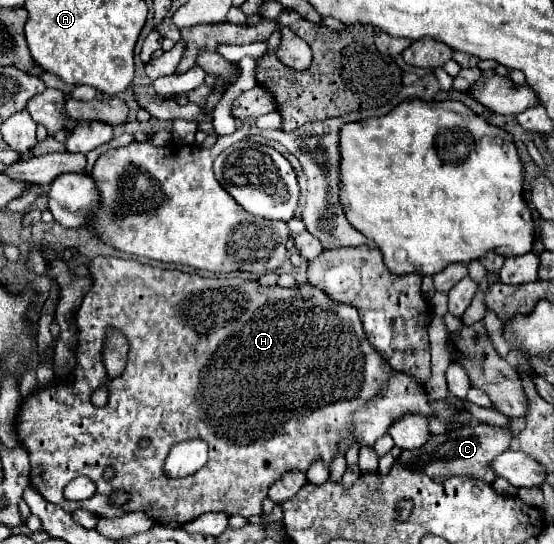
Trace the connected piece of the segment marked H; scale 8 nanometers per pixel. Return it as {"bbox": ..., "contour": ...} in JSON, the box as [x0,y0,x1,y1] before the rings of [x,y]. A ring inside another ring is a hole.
{"bbox":[17,256,467,528],"contour":[[[97,256],[89,262],[89,274],[91,274],[93,284],[91,284],[91,290],[83,298],[83,304],[77,312],[77,328],[79,328],[77,370],[73,372],[73,376],[69,380],[53,380],[53,384],[49,388],[35,390],[29,398],[23,400],[19,414],[17,414],[17,434],[19,434],[23,448],[29,452],[29,458],[31,458],[31,486],[45,500],[61,506],[67,512],[83,508],[83,510],[93,512],[99,518],[117,518],[117,516],[123,516],[127,512],[141,510],[141,512],[149,514],[149,518],[153,518],[155,524],[163,524],[169,528],[179,528],[179,526],[195,520],[197,516],[201,516],[205,512],[223,512],[227,516],[239,514],[239,516],[251,518],[251,516],[263,514],[263,500],[267,498],[269,488],[285,472],[293,472],[293,470],[307,472],[309,466],[313,466],[313,462],[317,462],[317,460],[321,460],[325,466],[331,466],[335,456],[345,454],[351,444],[357,444],[359,448],[373,446],[375,440],[381,434],[385,434],[391,428],[391,424],[395,424],[405,414],[415,412],[415,414],[429,416],[429,418],[435,416],[443,424],[453,424],[459,418],[459,414],[467,412],[461,408],[455,410],[453,404],[449,404],[449,398],[431,400],[425,386],[419,384],[417,380],[413,380],[413,376],[405,376],[403,372],[395,372],[393,368],[389,368],[389,364],[385,364],[381,354],[367,342],[367,336],[363,332],[357,310],[347,306],[347,304],[339,304],[339,302],[331,300],[323,290],[319,290],[311,284],[303,284],[303,286],[295,286],[295,288],[281,288],[281,286],[267,286],[265,288],[265,286],[259,286],[255,280],[245,280],[245,278],[205,278],[205,276],[189,274],[189,272],[181,272],[181,270],[165,270],[165,268],[155,268],[149,264],[135,262],[135,260],[105,258],[105,256]],[[109,330],[121,330],[129,342],[127,364],[125,364],[123,374],[117,378],[109,378],[107,368],[103,364],[103,344],[105,344]],[[101,386],[107,388],[109,400],[103,408],[97,408],[95,404],[91,404],[89,398]],[[141,438],[151,440],[151,444],[145,450],[139,448]],[[191,438],[201,438],[209,444],[209,462],[191,476],[169,478],[163,470],[163,464],[165,464],[169,450],[177,442],[191,440]],[[105,466],[115,468],[115,478],[111,478],[111,480],[103,478]],[[77,476],[87,476],[95,482],[97,490],[91,498],[75,502],[75,500],[67,500],[63,496],[63,488]],[[119,490],[129,494],[129,500],[123,506],[113,506],[111,494],[119,492]]]}

